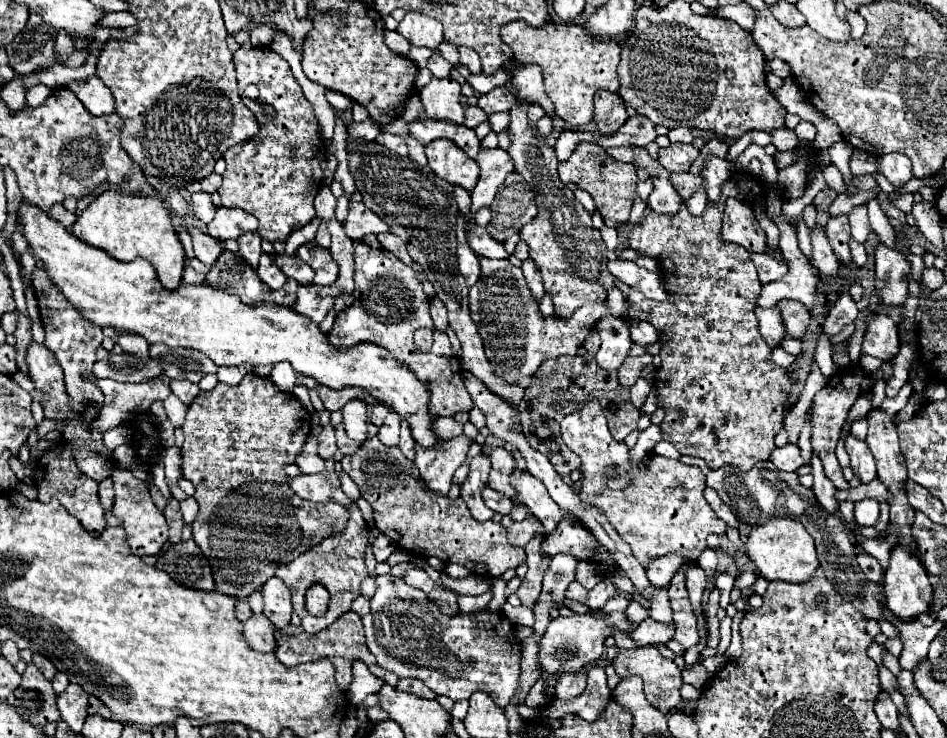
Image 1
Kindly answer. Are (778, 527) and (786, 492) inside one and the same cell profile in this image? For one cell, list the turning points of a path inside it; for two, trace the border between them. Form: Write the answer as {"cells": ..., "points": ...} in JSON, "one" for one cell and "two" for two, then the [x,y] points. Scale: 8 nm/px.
{"cells":"two","points":[[744,539],[752,530],[752,527],[761,525],[768,519],[785,516],[797,519],[804,524],[806,531],[814,538],[819,566]]}

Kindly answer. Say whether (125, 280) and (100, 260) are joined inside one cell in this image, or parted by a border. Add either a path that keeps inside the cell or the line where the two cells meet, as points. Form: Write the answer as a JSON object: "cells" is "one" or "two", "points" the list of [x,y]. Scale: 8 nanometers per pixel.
{"cells":"one","points":[[113,267]]}

